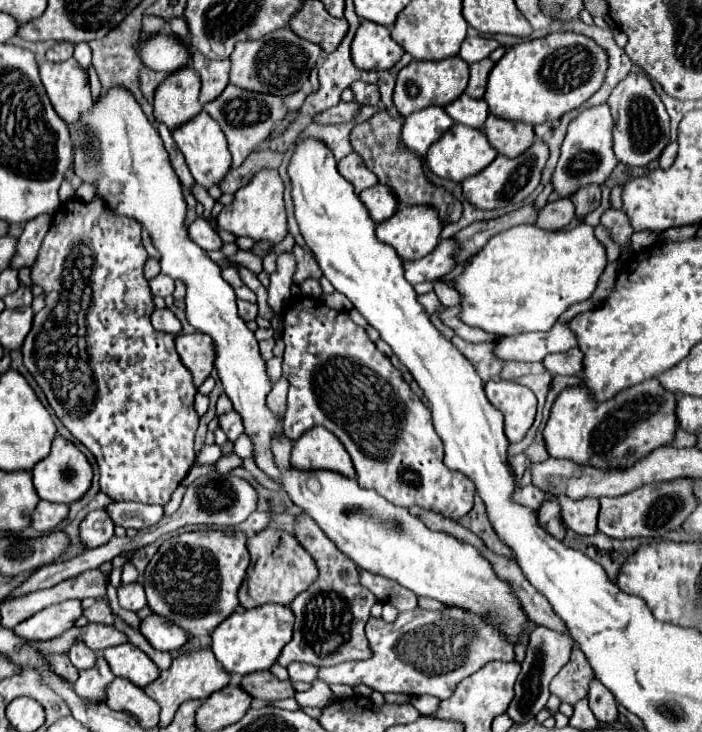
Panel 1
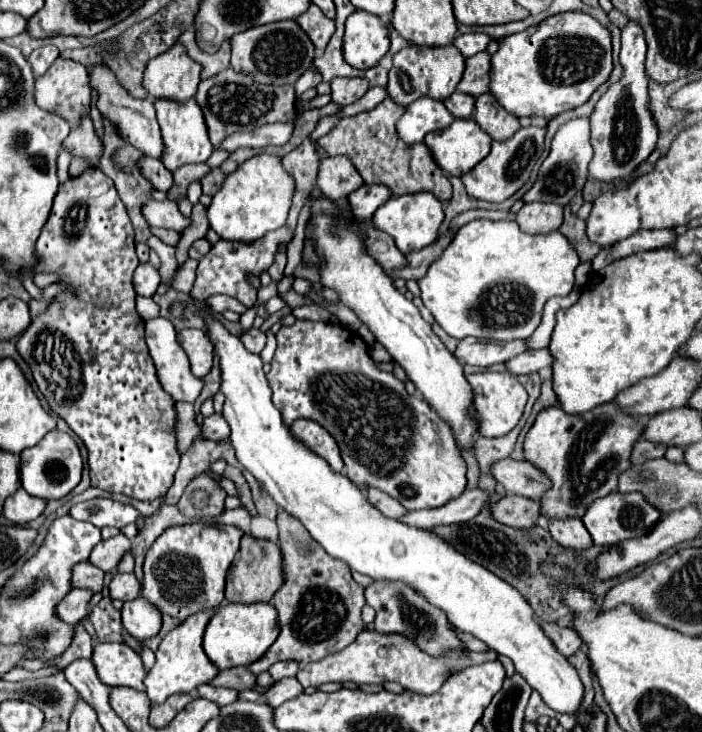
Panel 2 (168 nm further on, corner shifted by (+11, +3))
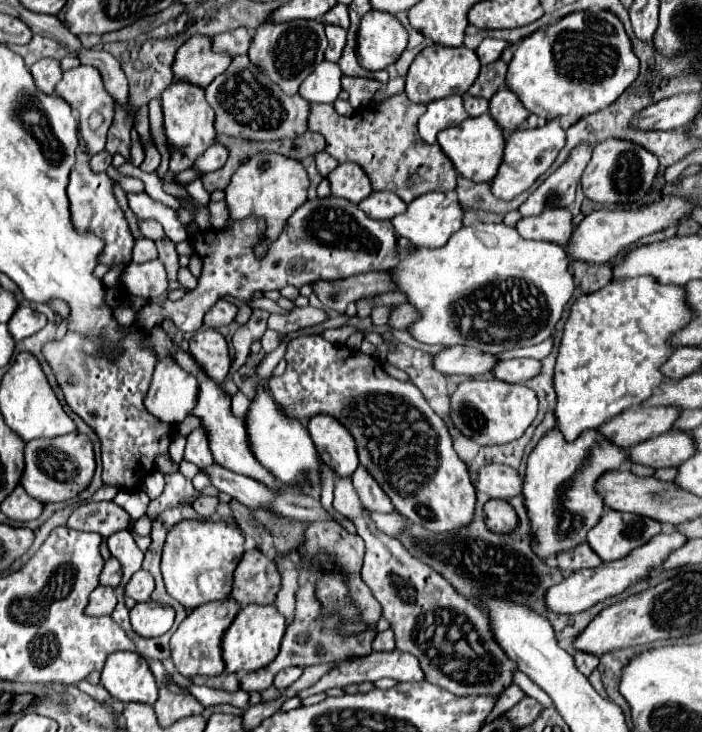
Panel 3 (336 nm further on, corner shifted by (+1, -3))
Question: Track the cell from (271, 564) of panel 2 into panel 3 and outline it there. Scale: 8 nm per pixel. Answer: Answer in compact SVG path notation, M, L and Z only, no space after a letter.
M258 549L244 553L234 571L234 585L230 597L238 605L272 605L280 589L280 573L276 565L264 557Z

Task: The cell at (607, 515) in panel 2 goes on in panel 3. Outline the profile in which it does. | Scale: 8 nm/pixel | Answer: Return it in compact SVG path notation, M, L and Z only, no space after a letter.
M608 509L588 533L588 545L602 561L624 559L632 549L658 535L660 529L660 523L654 519Z

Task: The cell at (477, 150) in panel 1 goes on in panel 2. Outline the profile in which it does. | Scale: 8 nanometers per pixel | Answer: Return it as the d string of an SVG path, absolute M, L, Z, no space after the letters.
M456 119L448 129L428 133L424 143L446 175L462 177L490 153L492 139L474 119Z

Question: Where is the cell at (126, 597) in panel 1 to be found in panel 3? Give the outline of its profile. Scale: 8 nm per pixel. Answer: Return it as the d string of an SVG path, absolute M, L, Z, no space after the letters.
M144 569L136 571L130 583L126 585L126 595L132 597L134 601L148 601L152 591L154 591L154 577Z

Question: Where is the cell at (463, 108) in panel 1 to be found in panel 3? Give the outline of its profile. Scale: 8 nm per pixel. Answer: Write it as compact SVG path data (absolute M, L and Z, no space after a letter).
M464 95L464 107L466 107L470 117L478 117L478 115L484 115L488 111L488 101L482 97Z

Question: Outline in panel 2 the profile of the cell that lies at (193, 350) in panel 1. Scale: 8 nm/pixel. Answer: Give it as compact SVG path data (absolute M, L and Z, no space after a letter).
M182 329L178 333L178 341L180 341L180 347L184 349L184 353L188 355L192 375L196 375L200 379L204 375L208 375L208 371L212 367L212 349L214 349L208 335L204 335L202 329Z

